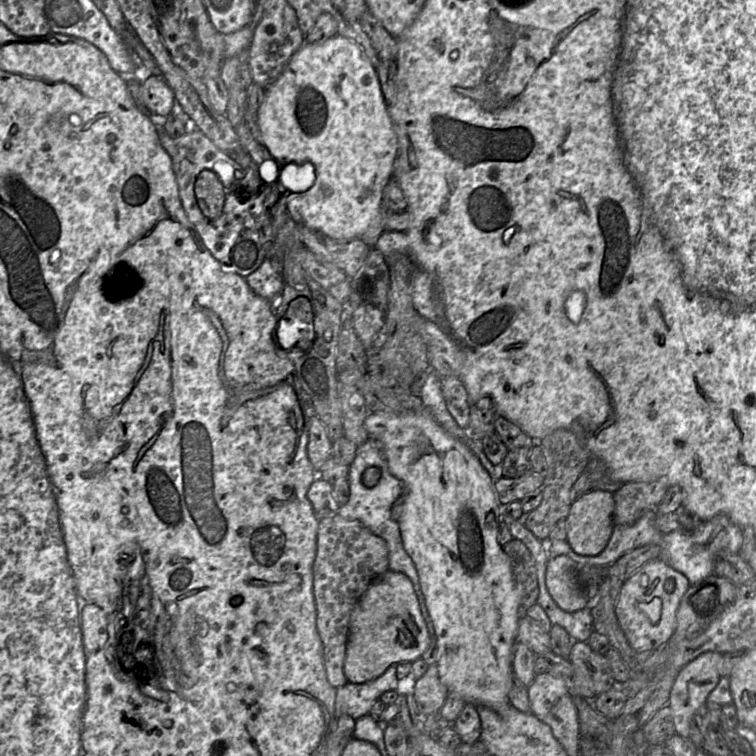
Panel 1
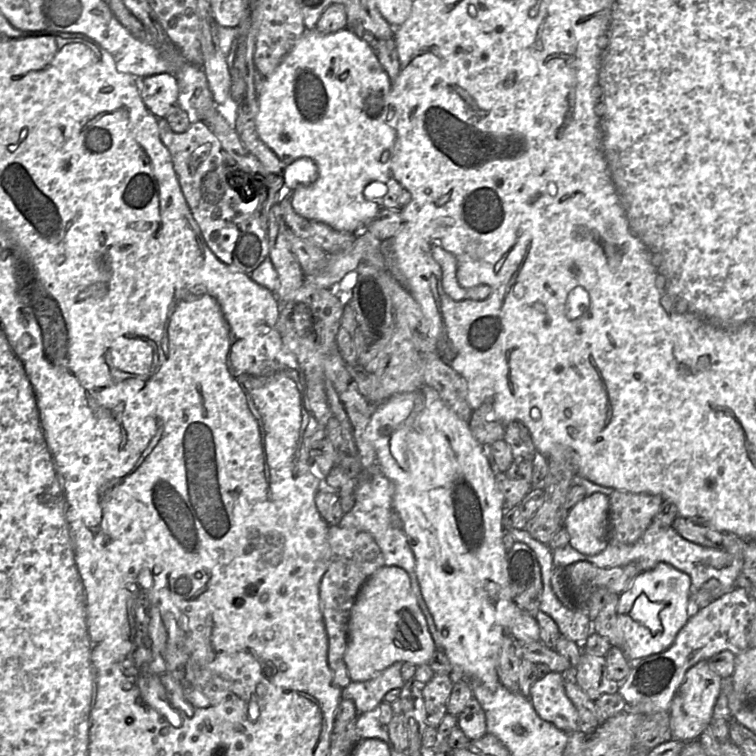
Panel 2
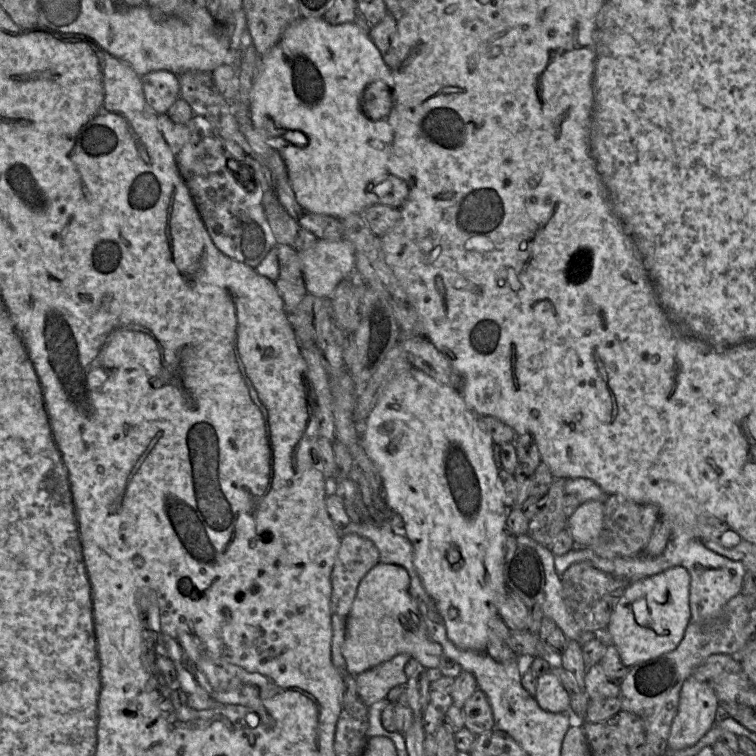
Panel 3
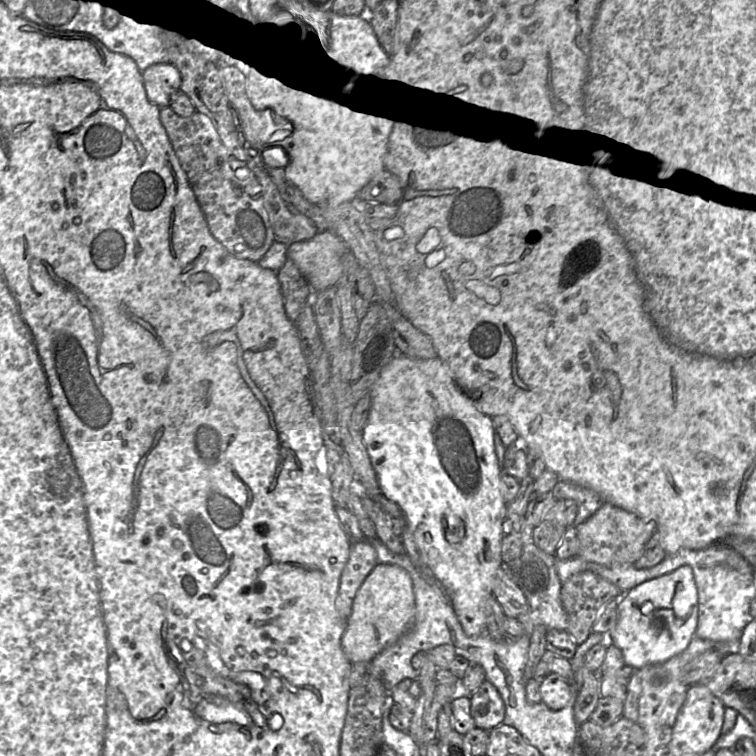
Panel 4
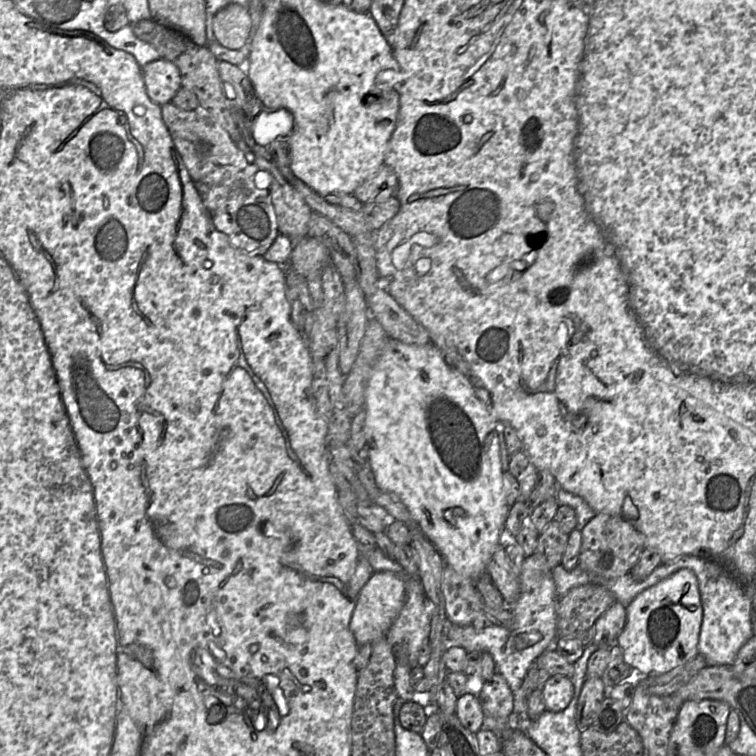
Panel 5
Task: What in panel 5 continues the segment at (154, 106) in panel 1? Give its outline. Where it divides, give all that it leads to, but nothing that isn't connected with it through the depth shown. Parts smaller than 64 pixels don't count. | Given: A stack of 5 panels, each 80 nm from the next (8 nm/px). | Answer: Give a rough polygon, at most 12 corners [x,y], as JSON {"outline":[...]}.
{"outline":[[160,58],[141,69],[150,100],[170,102],[181,87],[178,68]]}

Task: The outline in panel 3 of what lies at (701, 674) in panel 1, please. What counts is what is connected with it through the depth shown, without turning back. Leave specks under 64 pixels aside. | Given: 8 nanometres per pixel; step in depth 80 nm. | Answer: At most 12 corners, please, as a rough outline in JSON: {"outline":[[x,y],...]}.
{"outline":[[709,682],[683,683],[668,738],[696,744],[714,725],[719,700]]}

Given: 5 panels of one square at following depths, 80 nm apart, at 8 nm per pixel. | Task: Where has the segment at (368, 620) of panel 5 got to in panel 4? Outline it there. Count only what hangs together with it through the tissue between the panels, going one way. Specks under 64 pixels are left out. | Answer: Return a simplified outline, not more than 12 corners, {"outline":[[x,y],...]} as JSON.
{"outline":[[378,563],[342,636],[350,663],[372,661],[412,626],[409,573]]}

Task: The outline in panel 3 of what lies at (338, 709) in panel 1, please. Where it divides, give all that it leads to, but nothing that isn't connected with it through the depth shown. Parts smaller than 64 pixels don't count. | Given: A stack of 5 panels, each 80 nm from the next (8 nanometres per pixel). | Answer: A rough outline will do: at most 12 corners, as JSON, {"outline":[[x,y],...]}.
{"outline":[[398,654],[356,676],[369,707],[406,685],[410,658]]}

